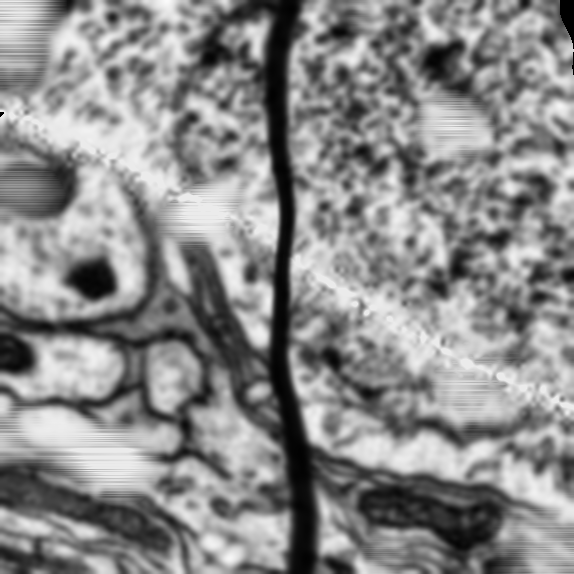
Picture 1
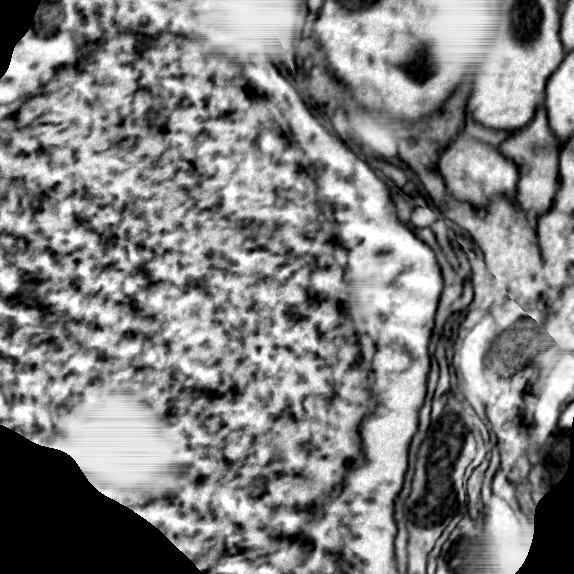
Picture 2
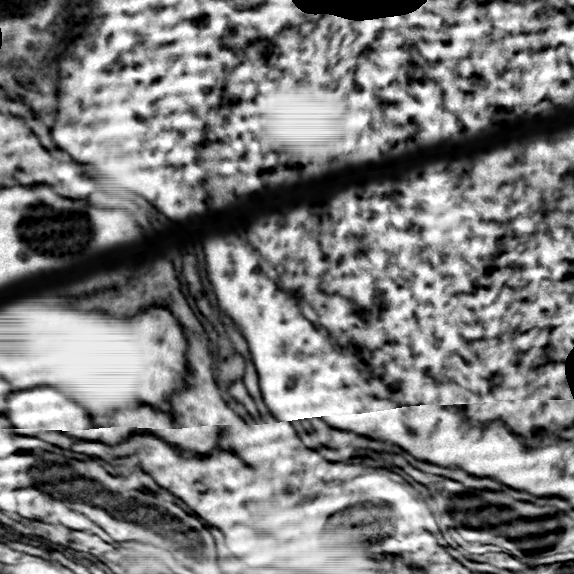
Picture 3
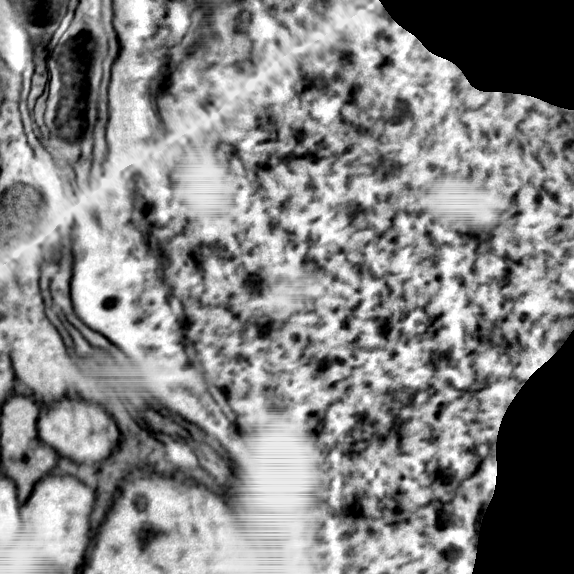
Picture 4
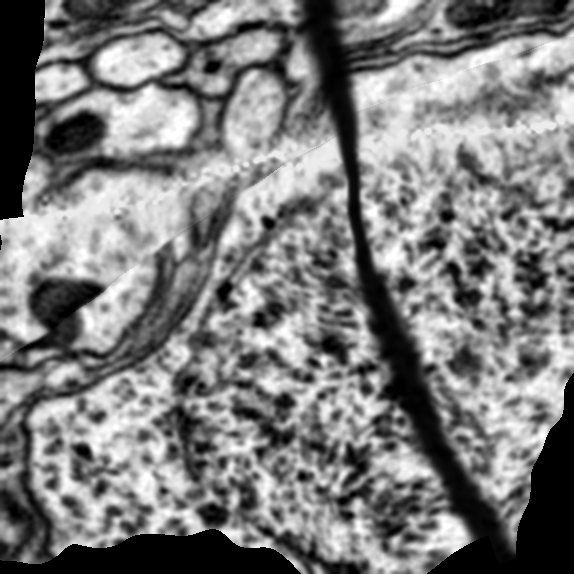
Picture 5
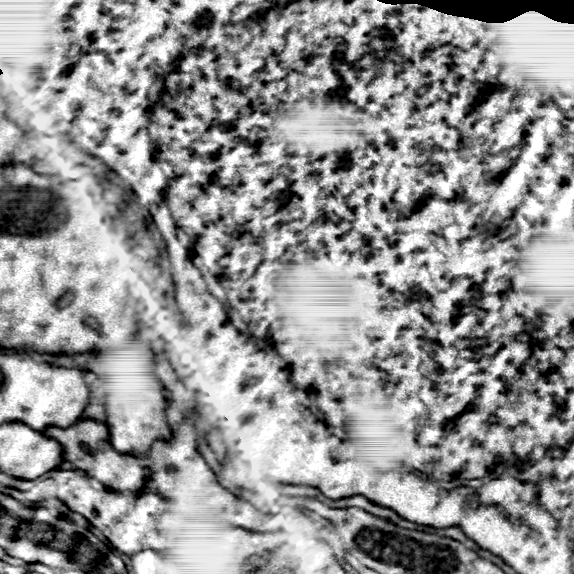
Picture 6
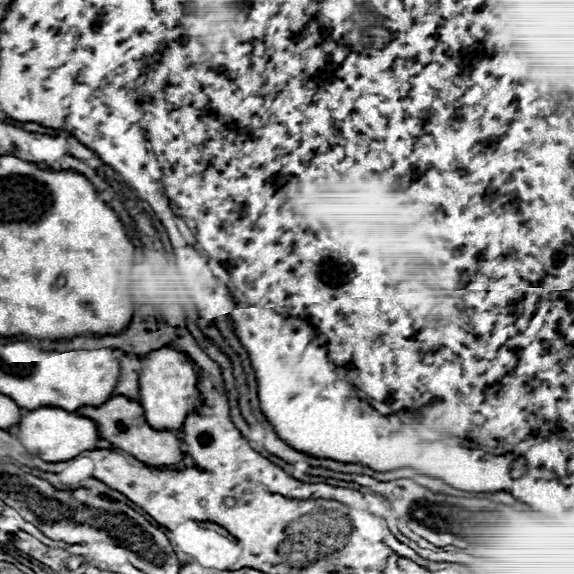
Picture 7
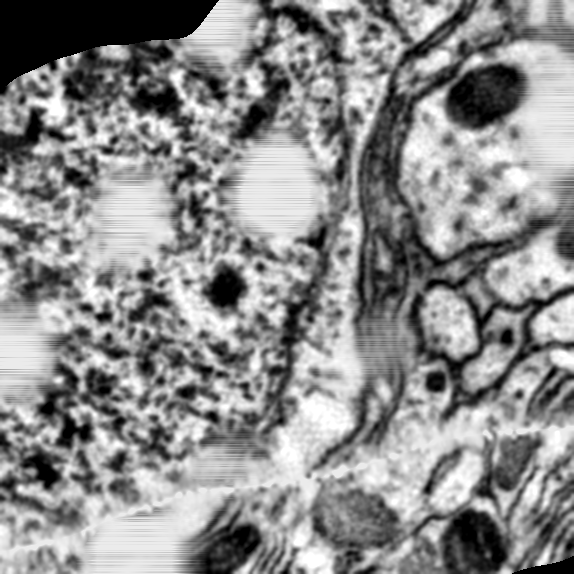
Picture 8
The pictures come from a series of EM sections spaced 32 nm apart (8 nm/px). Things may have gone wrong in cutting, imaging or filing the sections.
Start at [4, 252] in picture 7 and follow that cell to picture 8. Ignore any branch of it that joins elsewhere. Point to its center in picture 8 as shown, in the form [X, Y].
[487, 153]

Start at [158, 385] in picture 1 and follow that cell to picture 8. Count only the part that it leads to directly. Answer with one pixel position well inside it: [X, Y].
[448, 326]

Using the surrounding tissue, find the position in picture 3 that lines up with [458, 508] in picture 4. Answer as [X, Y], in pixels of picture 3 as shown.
[244, 31]

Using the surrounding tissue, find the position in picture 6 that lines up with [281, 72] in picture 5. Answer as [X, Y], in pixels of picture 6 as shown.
[146, 447]

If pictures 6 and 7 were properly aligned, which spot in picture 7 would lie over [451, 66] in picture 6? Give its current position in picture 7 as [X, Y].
[437, 36]

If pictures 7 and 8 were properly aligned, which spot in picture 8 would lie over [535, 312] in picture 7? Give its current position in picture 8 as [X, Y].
[83, 398]

